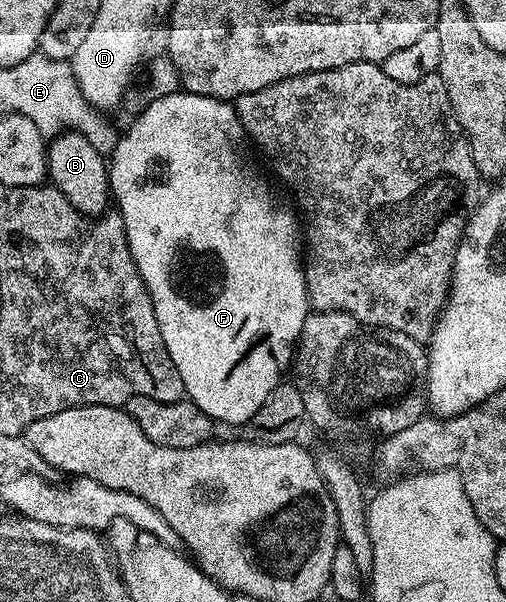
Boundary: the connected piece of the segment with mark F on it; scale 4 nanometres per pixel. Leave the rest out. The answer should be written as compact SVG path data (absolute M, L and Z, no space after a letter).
M177 90L168 93L167 96L151 99L135 116L138 117L131 122L130 129L117 137L117 144L108 156L112 200L117 211L121 212L124 218L126 237L128 246L132 250L132 258L140 270L140 278L144 278L144 282L148 286L148 294L152 298L152 306L156 310L156 322L160 326L164 346L168 350L176 370L180 370L180 378L184 382L186 396L219 425L245 426L252 418L252 414L256 414L256 410L260 410L260 406L264 406L264 398L268 398L268 394L272 394L272 390L277 384L283 383L282 371L285 368L287 371L291 367L298 335L308 315L306 273L304 260L300 255L299 217L293 207L291 207L292 209L285 208L274 197L273 190L262 181L261 174L238 153L237 144L244 140L244 133L233 103L192 94L185 90Z

